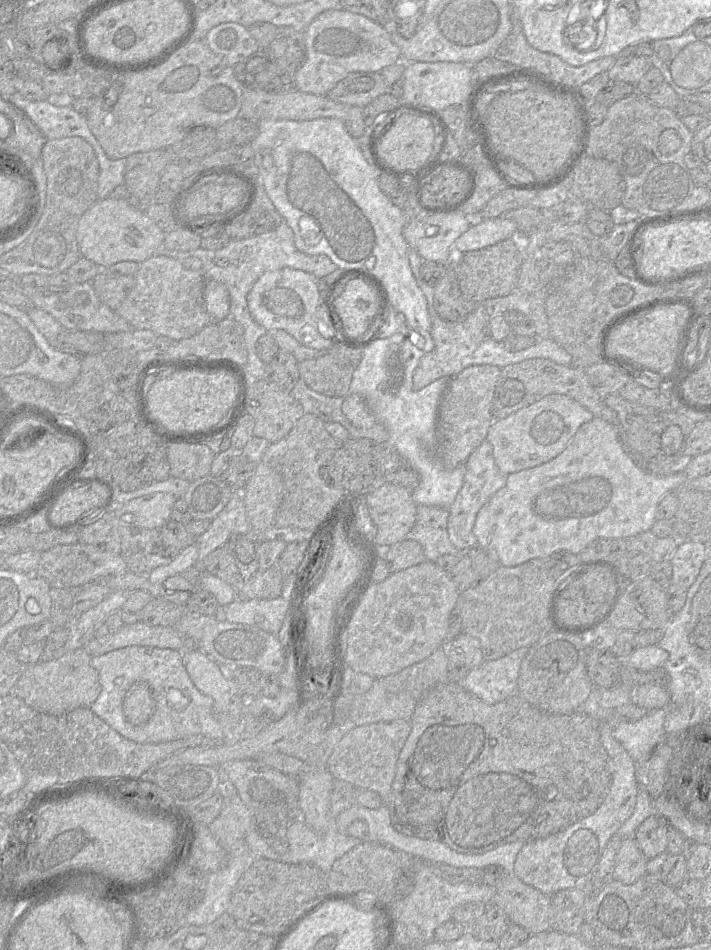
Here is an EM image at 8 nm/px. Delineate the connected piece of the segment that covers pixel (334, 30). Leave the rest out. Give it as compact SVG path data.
M327 10L305 29L306 60L296 72L296 90L327 95L336 84L355 72L380 72L401 59L401 51L386 26L362 14Z

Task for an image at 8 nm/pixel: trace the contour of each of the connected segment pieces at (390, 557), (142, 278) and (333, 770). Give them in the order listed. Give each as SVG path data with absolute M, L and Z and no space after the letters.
M403 539L383 550L382 558L385 560L390 574L427 560L422 546L417 541L410 539Z
M154 254L139 263L134 286L115 311L133 329L151 330L174 341L189 338L213 321L205 307L204 284L202 269L189 270L179 259Z
M410 720L376 722L356 727L335 745L327 761L327 770L335 780L343 780L359 789L376 792L383 805L388 807L396 762L410 731Z

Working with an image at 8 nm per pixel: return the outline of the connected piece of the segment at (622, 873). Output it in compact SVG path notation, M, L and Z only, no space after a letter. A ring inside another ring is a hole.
M624 837L615 857L613 880L631 885L645 876L647 859L633 837Z

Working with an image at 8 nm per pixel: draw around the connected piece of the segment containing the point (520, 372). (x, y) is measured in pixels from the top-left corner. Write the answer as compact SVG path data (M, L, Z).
M545 358L527 359L500 369L491 401L491 416L493 420L503 419L550 394L566 395L574 399L595 417L614 424L619 430L618 416L604 404L603 396L594 389L583 369L574 365L561 365Z

